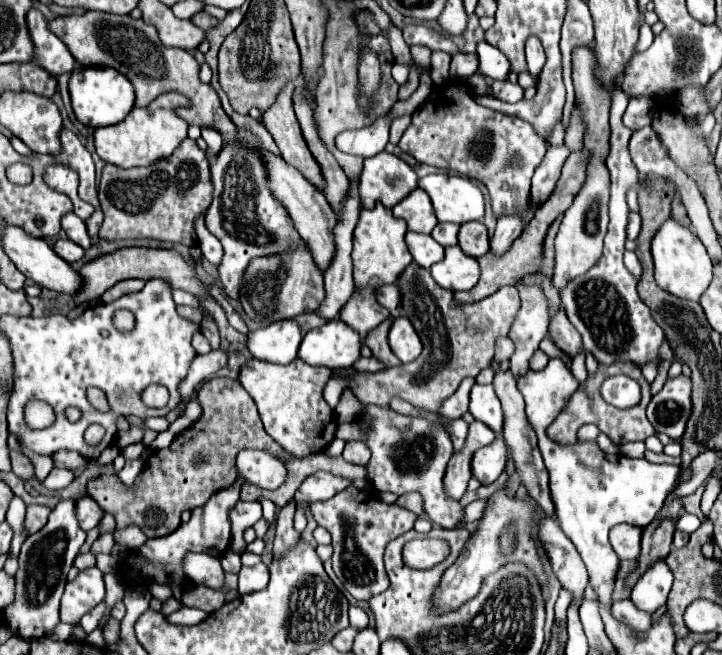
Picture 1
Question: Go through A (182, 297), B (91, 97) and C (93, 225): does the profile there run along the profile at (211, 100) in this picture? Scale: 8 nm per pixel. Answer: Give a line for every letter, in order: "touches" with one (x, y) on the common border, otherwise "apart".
A: apart
B: touches (117, 71)
C: apart

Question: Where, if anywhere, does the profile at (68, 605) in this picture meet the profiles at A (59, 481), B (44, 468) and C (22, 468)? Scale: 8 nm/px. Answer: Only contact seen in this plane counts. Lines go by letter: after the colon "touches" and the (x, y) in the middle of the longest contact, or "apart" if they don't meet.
A: apart
B: apart
C: apart

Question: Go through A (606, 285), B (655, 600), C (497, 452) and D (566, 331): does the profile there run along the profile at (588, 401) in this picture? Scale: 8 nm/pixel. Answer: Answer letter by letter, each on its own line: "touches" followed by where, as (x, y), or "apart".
A: touches (621, 362)
B: apart
C: apart
D: apart

